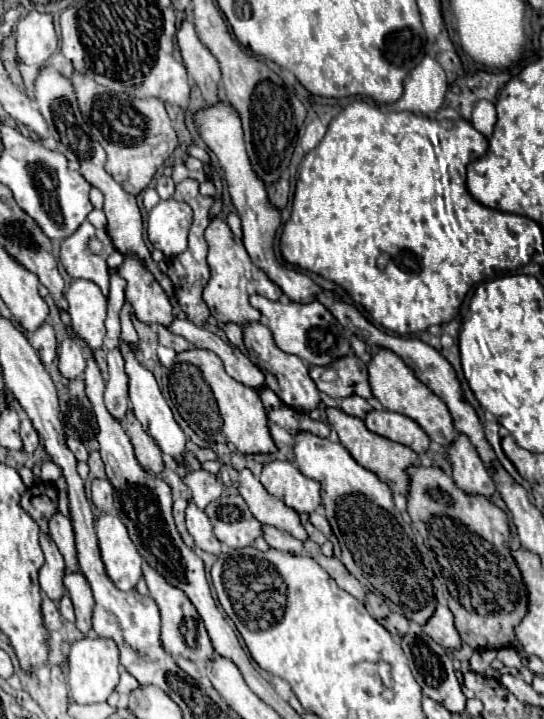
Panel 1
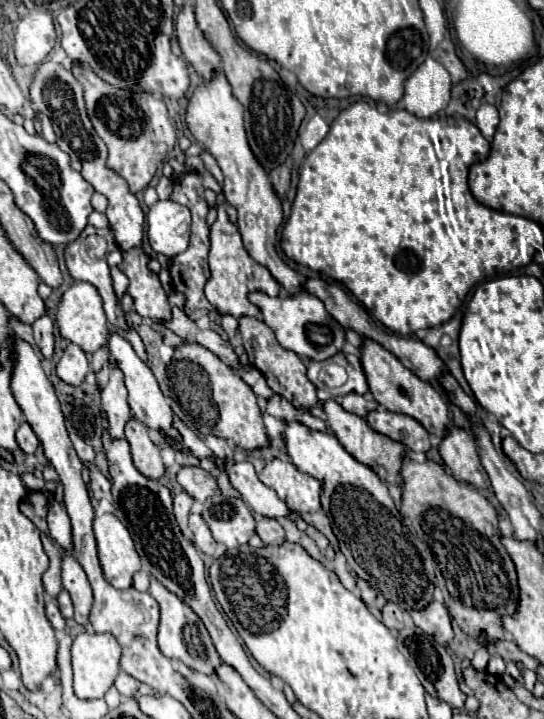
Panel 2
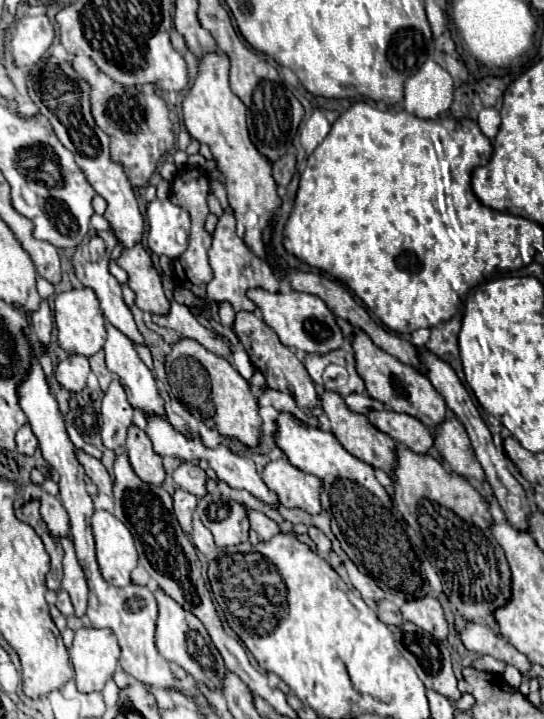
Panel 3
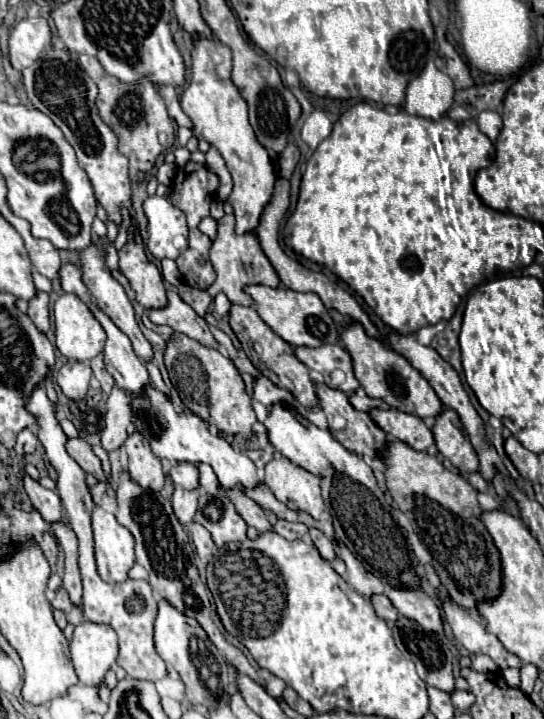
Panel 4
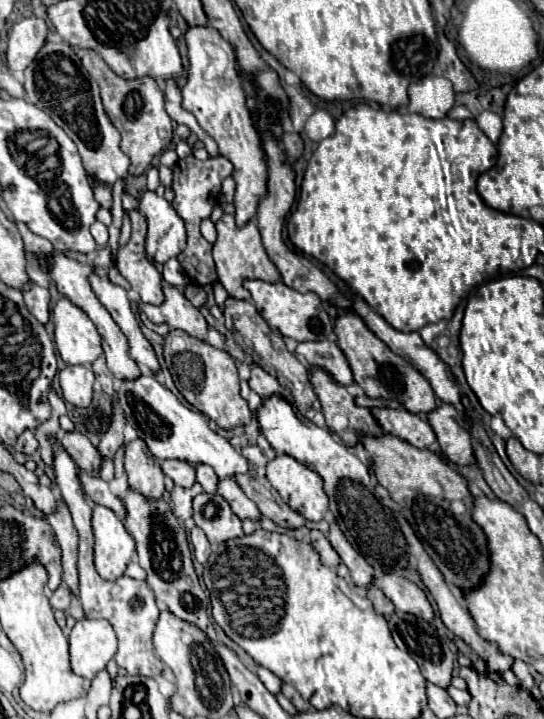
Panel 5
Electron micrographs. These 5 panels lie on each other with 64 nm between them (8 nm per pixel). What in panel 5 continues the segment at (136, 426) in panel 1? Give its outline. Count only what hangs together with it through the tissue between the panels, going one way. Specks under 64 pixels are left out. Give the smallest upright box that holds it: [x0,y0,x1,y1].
[124,438,164,498]

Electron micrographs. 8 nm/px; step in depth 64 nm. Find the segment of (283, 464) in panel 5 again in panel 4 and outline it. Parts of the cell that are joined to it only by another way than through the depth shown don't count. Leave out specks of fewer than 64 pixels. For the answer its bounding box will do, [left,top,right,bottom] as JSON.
[264,456,324,518]

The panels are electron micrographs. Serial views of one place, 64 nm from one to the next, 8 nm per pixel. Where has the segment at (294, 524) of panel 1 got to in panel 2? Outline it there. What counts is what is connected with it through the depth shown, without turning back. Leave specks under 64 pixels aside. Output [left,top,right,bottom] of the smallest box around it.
[216,460,290,518]

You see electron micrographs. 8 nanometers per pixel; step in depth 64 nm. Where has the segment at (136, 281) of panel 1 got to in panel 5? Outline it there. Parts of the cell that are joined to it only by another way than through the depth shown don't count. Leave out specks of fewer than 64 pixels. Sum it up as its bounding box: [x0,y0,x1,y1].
[114,210,164,304]

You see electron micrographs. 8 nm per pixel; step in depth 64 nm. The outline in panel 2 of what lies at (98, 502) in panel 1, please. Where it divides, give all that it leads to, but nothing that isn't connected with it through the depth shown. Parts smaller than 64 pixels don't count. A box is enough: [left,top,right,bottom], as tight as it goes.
[86,462,112,500]

